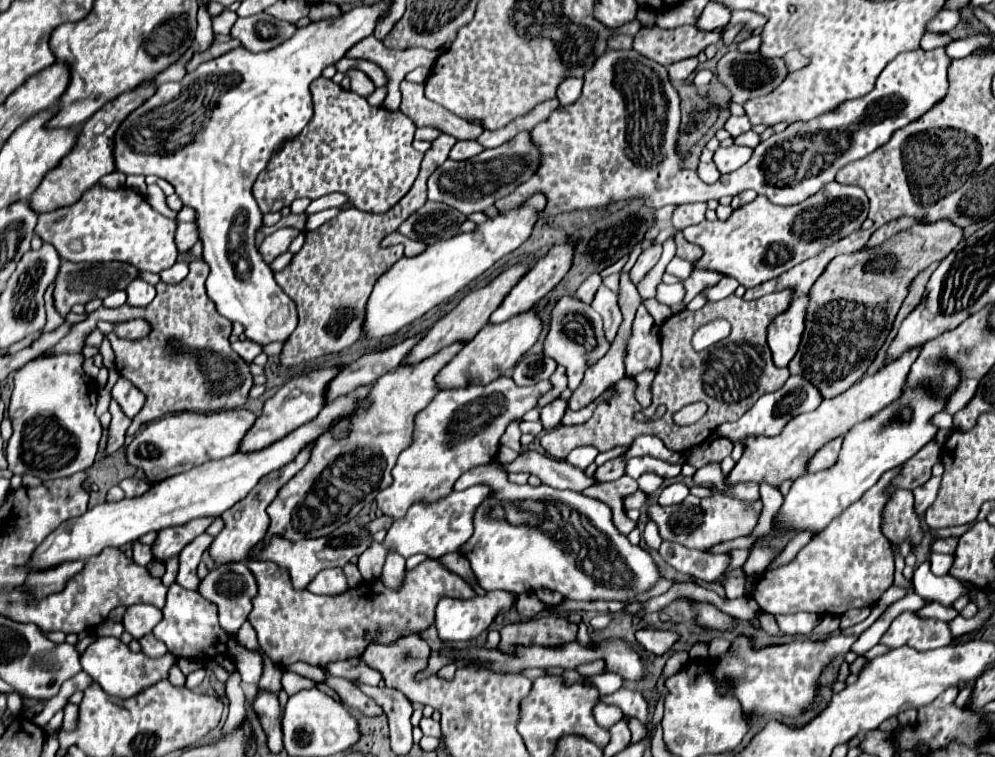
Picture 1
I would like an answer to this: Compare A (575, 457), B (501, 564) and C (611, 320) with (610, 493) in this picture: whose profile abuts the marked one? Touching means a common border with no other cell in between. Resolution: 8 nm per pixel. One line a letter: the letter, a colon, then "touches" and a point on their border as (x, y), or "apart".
A: apart
B: touches (611, 511)
C: apart

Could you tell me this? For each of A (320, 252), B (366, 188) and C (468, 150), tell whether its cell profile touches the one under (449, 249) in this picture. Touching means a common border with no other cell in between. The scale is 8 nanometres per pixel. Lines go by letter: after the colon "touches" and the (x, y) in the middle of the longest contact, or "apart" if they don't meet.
A: touches (371, 293)
B: apart
C: apart

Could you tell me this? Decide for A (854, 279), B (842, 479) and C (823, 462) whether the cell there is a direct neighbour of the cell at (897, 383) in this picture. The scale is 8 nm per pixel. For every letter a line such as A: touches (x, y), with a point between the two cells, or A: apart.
A: touches (840, 392)
B: touches (875, 413)
C: touches (821, 448)

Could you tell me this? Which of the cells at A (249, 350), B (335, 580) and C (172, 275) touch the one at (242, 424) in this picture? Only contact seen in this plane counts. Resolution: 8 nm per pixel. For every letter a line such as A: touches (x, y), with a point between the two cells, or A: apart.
A: apart
B: apart
C: apart

